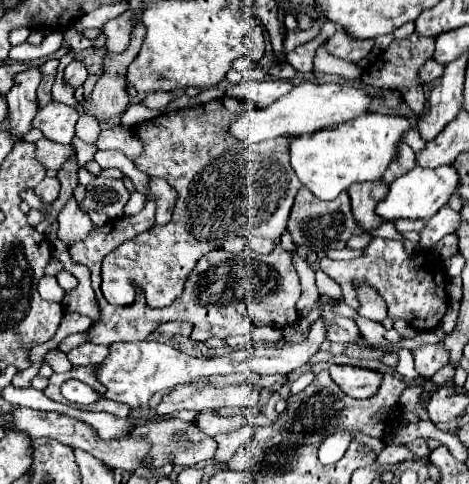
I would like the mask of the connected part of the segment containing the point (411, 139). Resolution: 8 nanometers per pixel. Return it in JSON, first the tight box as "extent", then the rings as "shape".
{"extent":[403,129,425,151],"shape":[[[409,129],[407,133],[403,133],[403,143],[409,143],[413,147],[413,151],[417,151],[417,149],[421,149],[425,145],[425,141],[421,139],[417,129]]]}

